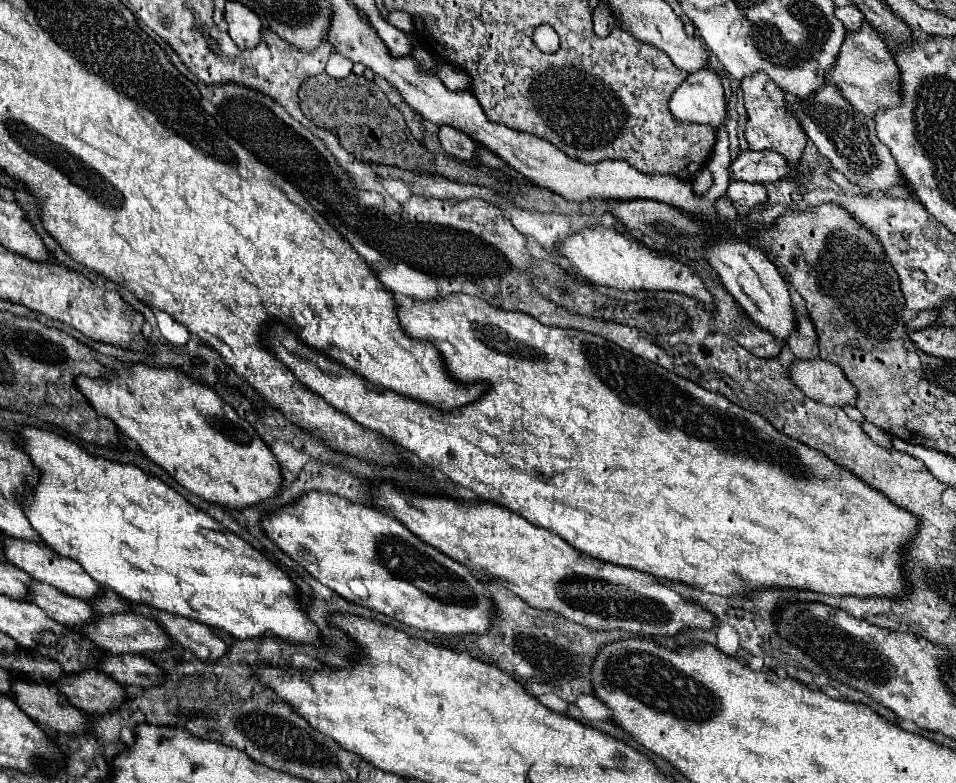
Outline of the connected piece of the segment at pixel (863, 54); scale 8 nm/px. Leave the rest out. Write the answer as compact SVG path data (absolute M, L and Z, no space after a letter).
M864 21L858 31L846 31L844 43L838 53L838 61L826 73L824 83L836 87L836 91L848 103L852 103L854 109L862 111L868 117L874 117L874 113L882 107L896 107L896 103L900 103L898 67L886 43L880 39L880 33L868 21Z

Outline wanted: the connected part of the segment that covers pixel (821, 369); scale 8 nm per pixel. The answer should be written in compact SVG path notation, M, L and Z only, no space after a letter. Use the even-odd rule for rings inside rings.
M796 359L788 369L788 379L812 401L824 405L854 405L856 389L848 383L838 365L822 359Z

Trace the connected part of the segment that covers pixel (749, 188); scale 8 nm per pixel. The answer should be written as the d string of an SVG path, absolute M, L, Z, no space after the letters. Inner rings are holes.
M730 181L724 197L728 201L732 201L734 205L752 207L752 205L762 205L766 201L766 191L764 191L764 185L760 185L760 183Z

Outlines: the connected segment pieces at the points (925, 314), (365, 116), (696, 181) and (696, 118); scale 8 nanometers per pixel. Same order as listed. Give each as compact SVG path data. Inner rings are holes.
M930 309L930 311L920 311L918 317L914 321L908 323L908 331L920 331L928 325L932 325L936 321L936 309Z
M320 73L302 83L298 97L300 97L300 109L304 111L306 119L322 129L336 133L340 145L348 153L356 155L356 159L394 165L406 171L442 175L450 181L474 183L490 189L498 189L498 185L502 185L500 179L486 175L474 167L468 167L464 163L458 163L450 155L428 151L420 141L412 137L410 129L404 123L402 113L396 107L392 107L386 95L380 91L380 87L374 81L368 81L364 75L350 73L346 79L334 79L326 73Z
M704 165L696 175L694 175L694 179L692 179L692 187L694 187L694 191L698 193L698 195L702 195L702 193L706 193L710 187L712 187L712 183L714 183L714 177L712 177L712 173L710 173L710 169Z
M702 69L684 79L670 99L670 111L678 121L710 125L718 133L724 115L724 87L716 73Z

